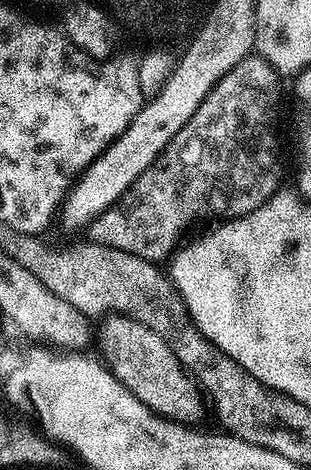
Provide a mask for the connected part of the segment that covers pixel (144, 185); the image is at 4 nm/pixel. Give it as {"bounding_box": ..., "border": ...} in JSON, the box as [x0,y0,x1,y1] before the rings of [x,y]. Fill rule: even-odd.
{"bounding_box":[91,57,281,261],"border":[[[259,57],[243,59],[234,70],[230,73],[226,73],[226,77],[219,79],[214,85],[214,89],[210,89],[210,93],[202,101],[202,105],[196,116],[172,138],[170,145],[157,157],[152,168],[137,177],[132,188],[130,188],[114,206],[108,208],[107,211],[103,211],[103,213],[98,215],[96,220],[91,223],[91,242],[101,243],[114,249],[122,249],[122,253],[134,253],[134,257],[142,257],[143,259],[151,259],[153,261],[161,261],[160,259],[164,258],[164,260],[167,260],[169,256],[177,250],[178,244],[181,242],[180,234],[182,234],[203,211],[228,211],[232,207],[232,211],[228,212],[231,212],[233,216],[248,215],[254,209],[261,207],[270,196],[275,195],[277,191],[281,190],[280,159],[276,156],[276,102],[280,99],[280,87],[276,84],[276,79],[278,80],[278,73],[275,69],[273,69],[268,62]]]}

